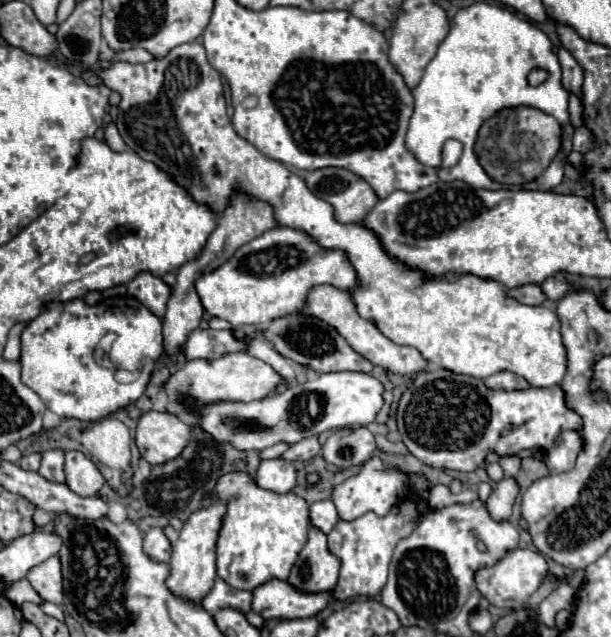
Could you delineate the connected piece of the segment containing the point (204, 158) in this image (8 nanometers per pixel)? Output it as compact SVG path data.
M184 43L172 53L168 53L164 59L152 59L150 63L142 65L116 63L110 69L96 69L96 73L104 79L104 85L122 95L118 131L124 137L128 149L136 151L142 159L156 163L160 169L168 171L182 187L192 193L198 203L206 203L214 213L222 215L228 207L232 191L244 191L270 203L276 211L276 221L282 227L306 231L326 249L346 251L358 273L358 287L350 293L360 317L372 321L394 343L416 347L430 363L476 379L486 379L498 371L512 371L524 377L532 387L552 387L562 383L566 373L566 349L560 337L560 321L552 309L542 305L520 305L518 301L506 297L506 291L500 283L474 275L460 275L454 279L454 283L448 283L444 279L424 281L424 273L412 271L400 261L386 255L378 237L372 231L368 231L360 223L338 223L332 205L312 195L306 183L296 173L292 173L280 161L264 157L252 143L236 135L232 121L226 113L222 77L208 63L204 47L200 43Z

